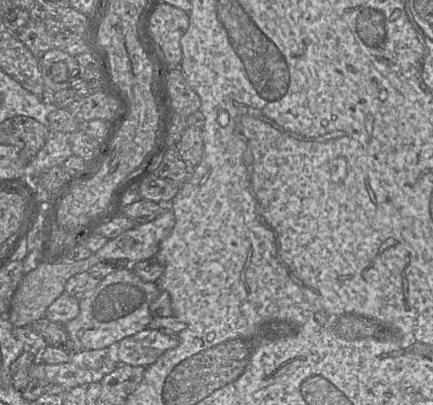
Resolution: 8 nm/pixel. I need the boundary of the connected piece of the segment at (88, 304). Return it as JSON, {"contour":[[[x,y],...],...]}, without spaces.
{"contour":[[[130,266],[105,276],[93,291],[80,299],[77,317],[65,324],[74,351],[107,348],[144,330],[152,319],[150,304],[159,293],[156,282],[143,281]]]}

